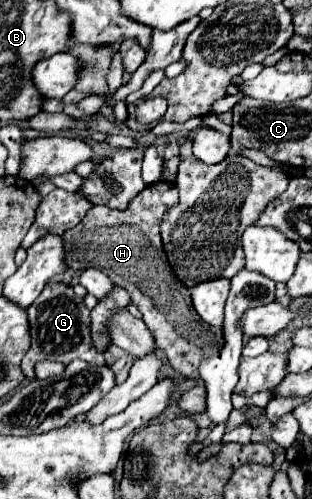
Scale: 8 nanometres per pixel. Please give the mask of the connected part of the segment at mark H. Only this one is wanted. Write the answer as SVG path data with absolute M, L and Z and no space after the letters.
M159 181L147 185L123 211L95 205L77 227L65 233L67 263L71 269L95 267L109 275L115 285L127 289L131 301L143 313L143 321L153 333L155 345L165 351L171 367L183 377L199 381L201 361L217 355L223 349L225 335L223 327L211 327L199 319L191 305L191 291L183 287L165 261L167 257L161 243L161 221L167 207L175 205L177 201L179 193L175 185Z

